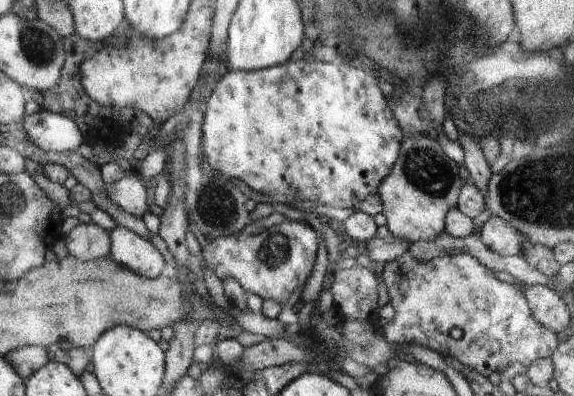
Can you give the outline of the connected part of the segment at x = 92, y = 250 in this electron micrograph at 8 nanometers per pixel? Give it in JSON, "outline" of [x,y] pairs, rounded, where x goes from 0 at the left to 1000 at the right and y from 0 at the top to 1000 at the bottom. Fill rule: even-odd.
{"outline":[[[164,563],[138,566],[122,588],[110,596],[120,644],[150,654],[188,652],[192,644],[192,601],[188,583]]]}

